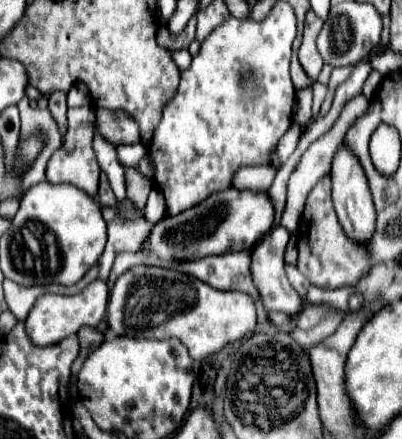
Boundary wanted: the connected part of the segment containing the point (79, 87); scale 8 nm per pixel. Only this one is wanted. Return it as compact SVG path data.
M76 83L70 93L68 93L68 107L78 107L78 105L88 105L88 87L84 87L84 83Z

